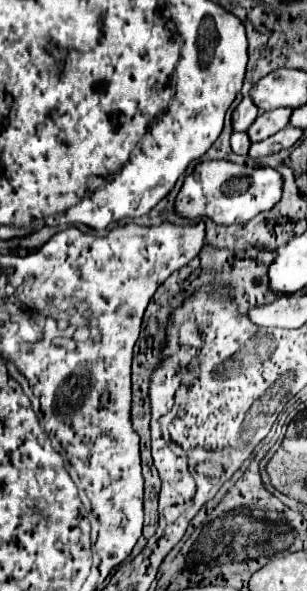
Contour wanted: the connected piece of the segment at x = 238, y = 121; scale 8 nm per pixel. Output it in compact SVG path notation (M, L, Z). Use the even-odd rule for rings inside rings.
M245 96L245 98L241 100L241 104L239 104L239 106L235 108L235 112L233 112L233 130L245 132L245 130L255 122L257 114L259 114L257 104L255 104L249 96Z

